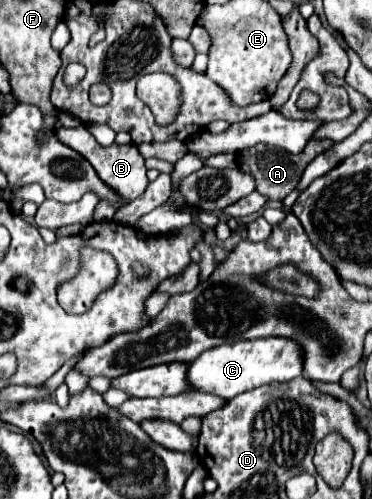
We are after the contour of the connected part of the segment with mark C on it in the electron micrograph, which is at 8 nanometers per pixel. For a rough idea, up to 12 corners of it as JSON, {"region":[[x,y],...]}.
{"region":[[284,336],[202,352],[192,390],[230,400],[302,376],[304,350]]}

